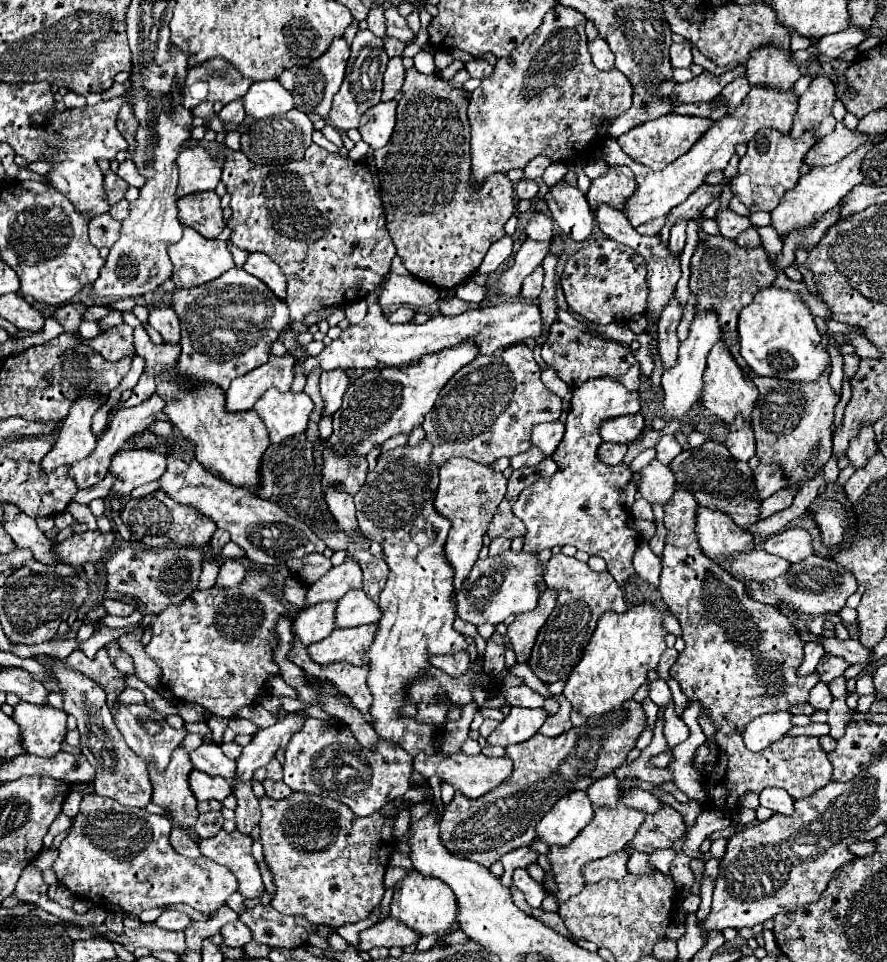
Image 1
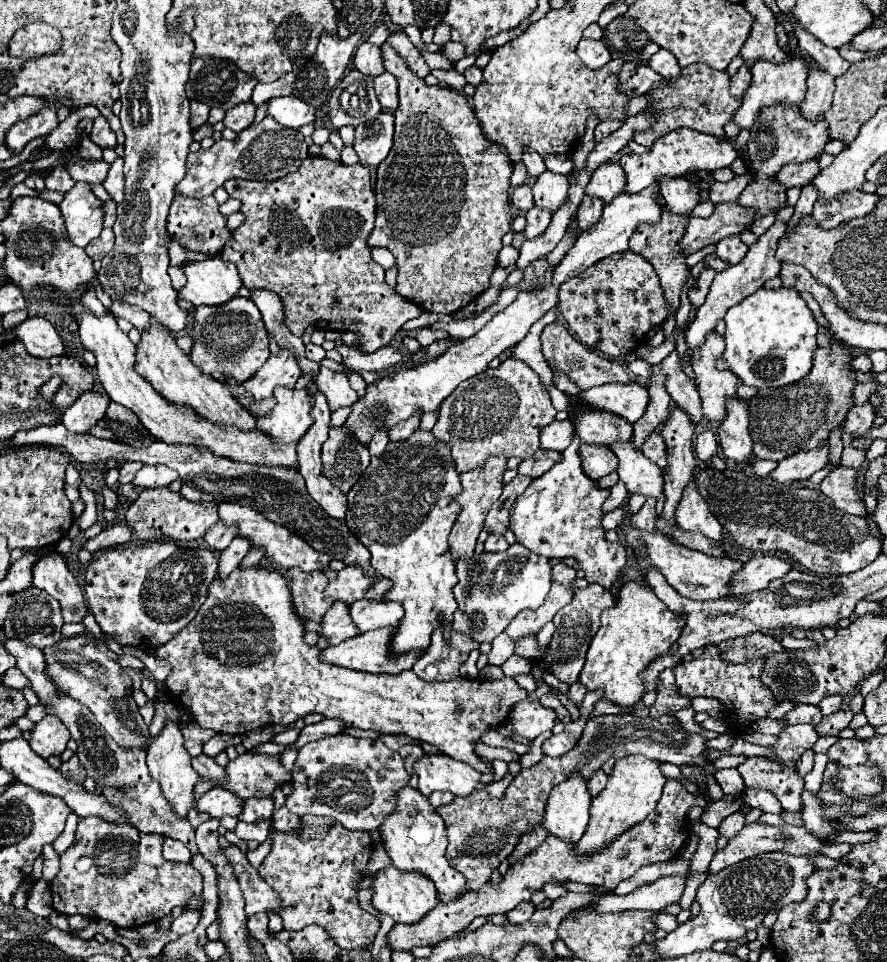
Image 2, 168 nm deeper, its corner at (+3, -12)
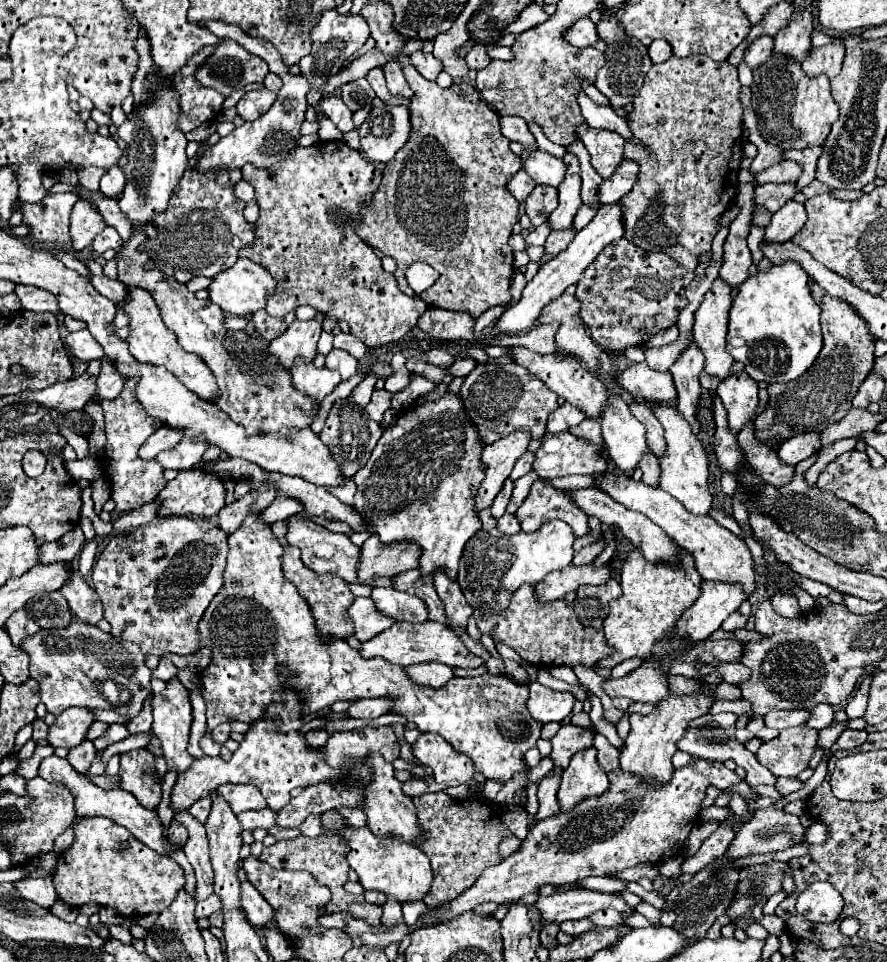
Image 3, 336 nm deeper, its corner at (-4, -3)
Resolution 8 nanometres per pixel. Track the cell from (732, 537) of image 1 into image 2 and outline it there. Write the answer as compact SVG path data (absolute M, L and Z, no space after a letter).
M693 483L685 491L685 495L677 507L675 521L677 521L679 529L691 531L691 533L703 533L719 549L723 549L723 527L715 519L715 515L709 511L709 505L705 503L705 499L701 499L697 495L697 491L693 489Z

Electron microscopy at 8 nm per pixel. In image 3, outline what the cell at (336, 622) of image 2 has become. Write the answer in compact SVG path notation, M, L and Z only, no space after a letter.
M356 598L352 608L348 610L354 628L356 628L356 638L360 642L368 642L370 638L378 636L386 628L390 628L396 620L390 616L384 616L372 602L372 598Z

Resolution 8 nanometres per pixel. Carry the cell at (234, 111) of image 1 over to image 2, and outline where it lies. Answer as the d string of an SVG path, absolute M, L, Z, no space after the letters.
M241 103L241 105L233 107L233 109L229 109L227 115L225 115L225 119L223 119L225 127L233 129L235 133L241 133L243 129L247 129L253 123L255 109L257 107L253 103Z

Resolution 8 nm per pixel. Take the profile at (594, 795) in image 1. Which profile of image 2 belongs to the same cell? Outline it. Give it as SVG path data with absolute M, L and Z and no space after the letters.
M597 771L597 773L595 773L591 779L589 779L589 783L587 783L591 797L597 797L597 795L599 795L599 793L605 789L607 781L609 781L609 777L607 777L603 771Z

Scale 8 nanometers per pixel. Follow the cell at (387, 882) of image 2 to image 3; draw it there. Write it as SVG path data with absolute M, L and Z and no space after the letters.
M308 816L304 820L304 826L300 826L300 832L304 836L320 836L320 834L336 834L344 838L350 846L350 852L346 854L346 860L350 868L360 876L360 884L366 890L382 890L388 896L394 896L398 902L406 900L422 900L428 886L432 884L432 868L428 862L428 856L422 854L416 846L410 842L404 842L402 838L378 838L372 830L364 828L340 828L340 830L324 830L320 816Z

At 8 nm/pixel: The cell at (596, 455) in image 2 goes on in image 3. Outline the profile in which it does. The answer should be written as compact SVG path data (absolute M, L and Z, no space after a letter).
M586 418L582 424L572 426L572 430L568 430L570 434L574 434L576 438L588 438L588 442L596 442L596 446L600 446L600 450L604 450L602 438L600 438L600 422Z

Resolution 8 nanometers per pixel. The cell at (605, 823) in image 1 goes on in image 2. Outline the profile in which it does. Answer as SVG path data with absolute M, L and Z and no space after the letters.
M641 757L619 759L613 767L613 773L609 775L609 783L607 783L605 791L601 791L601 795L597 795L597 799L593 799L593 803L589 807L591 819L589 819L587 831L575 843L577 847L573 847L573 851L577 851L577 855L583 855L583 857L597 855L607 845L611 845L615 839L619 839L627 829L645 821L645 817L655 809L655 805L661 797L663 785L665 785L665 775L659 771L657 761L641 759Z

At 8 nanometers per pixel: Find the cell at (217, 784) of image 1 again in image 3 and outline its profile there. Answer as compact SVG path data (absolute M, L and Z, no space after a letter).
M224 784L216 790L224 800L230 802L230 808L234 814L246 812L246 810L262 810L266 808L266 800L260 794L256 786L246 786L246 784Z

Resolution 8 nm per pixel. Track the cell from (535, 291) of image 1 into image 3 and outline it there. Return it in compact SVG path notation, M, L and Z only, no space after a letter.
M574 226L566 228L566 230L554 230L550 236L548 236L548 242L544 244L544 250L546 250L546 258L552 258L556 256L560 250L564 250L576 236L576 230Z

